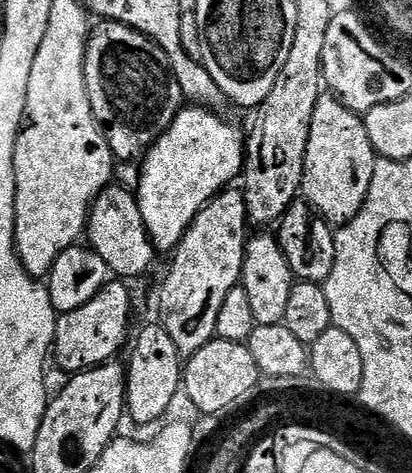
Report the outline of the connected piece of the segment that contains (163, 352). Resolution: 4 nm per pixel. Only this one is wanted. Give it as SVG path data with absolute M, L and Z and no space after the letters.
M158 322L146 325L137 336L135 333L131 348L132 353L126 359L126 411L133 416L136 424L150 426L155 420L163 421L167 417L174 394L182 389L185 361L178 346L174 346L174 338L170 338L170 334L166 334L166 330Z

